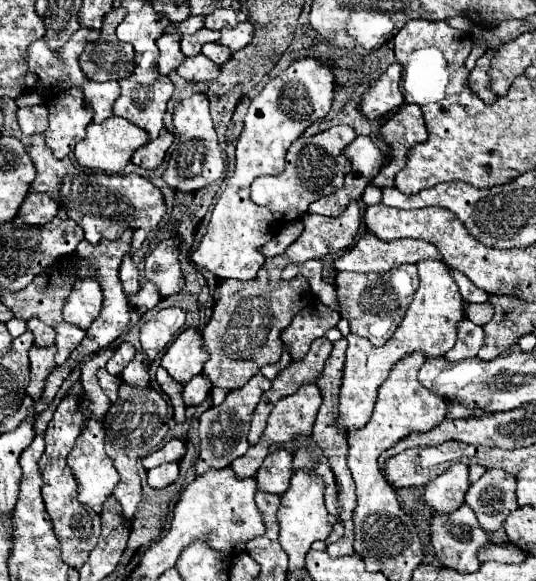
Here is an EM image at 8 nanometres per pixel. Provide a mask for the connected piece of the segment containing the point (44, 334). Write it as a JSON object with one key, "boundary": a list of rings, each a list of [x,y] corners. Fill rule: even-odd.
{"boundary":[[[30,319],[26,321],[26,327],[34,333],[34,343],[38,347],[48,347],[54,345],[54,329],[44,325],[40,319]]]}

